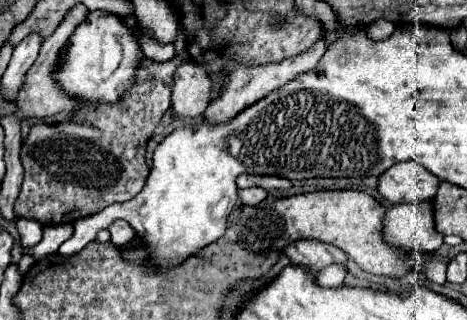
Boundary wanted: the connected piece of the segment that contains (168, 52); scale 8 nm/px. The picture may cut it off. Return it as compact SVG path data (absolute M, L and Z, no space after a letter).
M137 32L137 36L141 36L141 46L143 46L145 58L157 60L157 62L165 62L165 60L171 60L175 56L173 44L165 44L165 46L163 44L157 44L145 32Z

